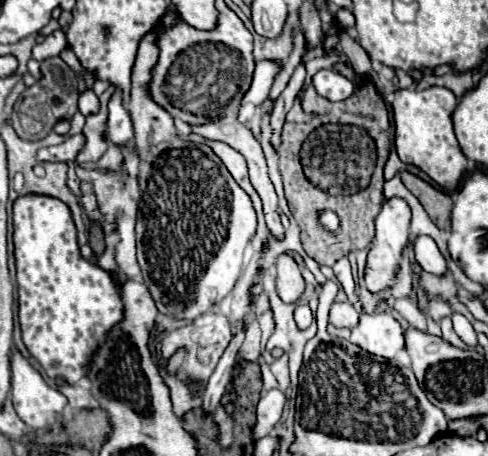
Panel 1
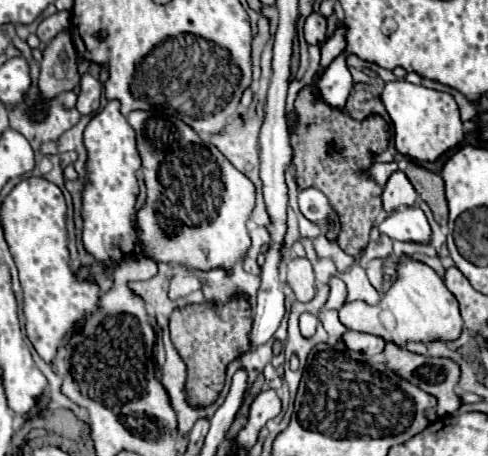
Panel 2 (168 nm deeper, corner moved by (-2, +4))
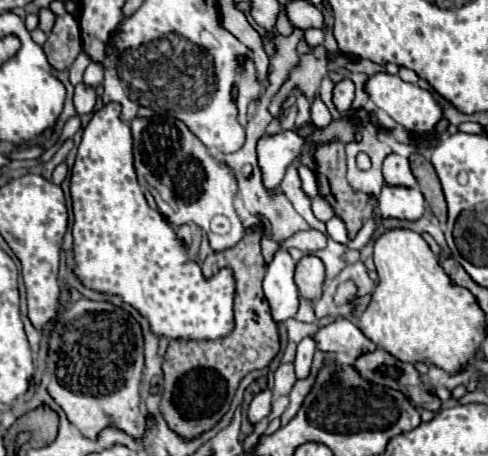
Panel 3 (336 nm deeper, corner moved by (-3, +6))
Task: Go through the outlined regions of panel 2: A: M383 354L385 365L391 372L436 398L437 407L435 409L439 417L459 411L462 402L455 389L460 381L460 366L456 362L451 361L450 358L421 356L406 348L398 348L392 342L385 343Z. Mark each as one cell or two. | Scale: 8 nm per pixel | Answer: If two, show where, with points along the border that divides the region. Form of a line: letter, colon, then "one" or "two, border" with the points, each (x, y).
A: one

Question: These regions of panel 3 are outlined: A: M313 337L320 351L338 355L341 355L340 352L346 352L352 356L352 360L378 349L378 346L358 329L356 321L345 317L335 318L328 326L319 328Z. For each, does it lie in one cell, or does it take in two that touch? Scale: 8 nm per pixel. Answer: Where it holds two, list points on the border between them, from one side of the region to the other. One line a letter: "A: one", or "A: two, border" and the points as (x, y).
A: one

